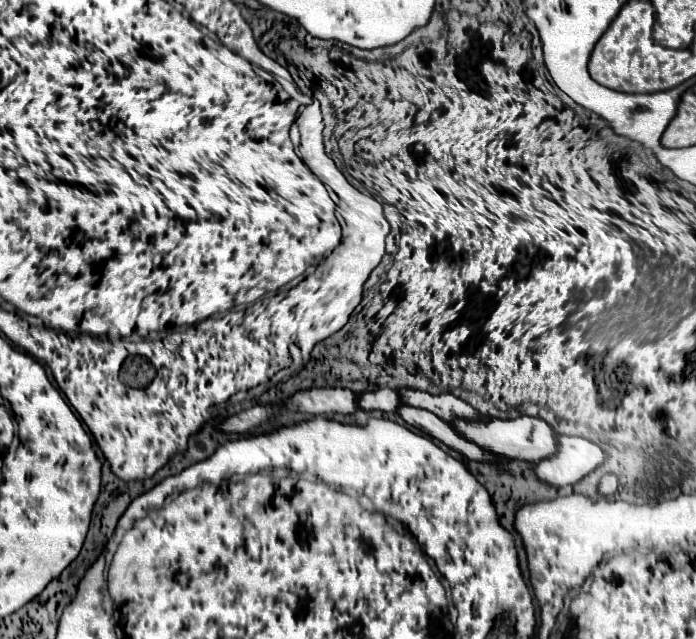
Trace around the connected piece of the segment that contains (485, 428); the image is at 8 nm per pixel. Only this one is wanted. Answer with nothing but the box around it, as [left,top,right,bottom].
[452,416,558,462]

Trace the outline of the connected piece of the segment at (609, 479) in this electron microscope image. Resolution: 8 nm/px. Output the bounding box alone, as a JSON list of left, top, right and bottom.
[600,474,618,496]

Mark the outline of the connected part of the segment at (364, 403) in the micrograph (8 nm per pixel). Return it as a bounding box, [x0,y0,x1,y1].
[358,388,402,412]

